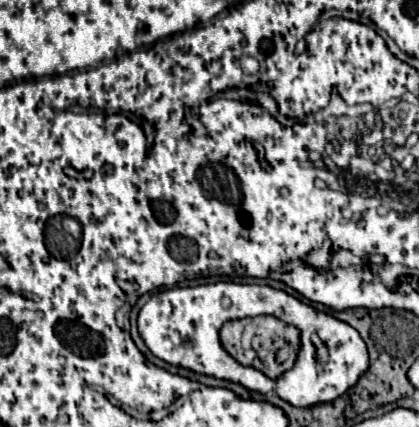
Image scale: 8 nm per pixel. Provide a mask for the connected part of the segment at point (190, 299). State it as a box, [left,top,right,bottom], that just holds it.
[138,282,370,408]

